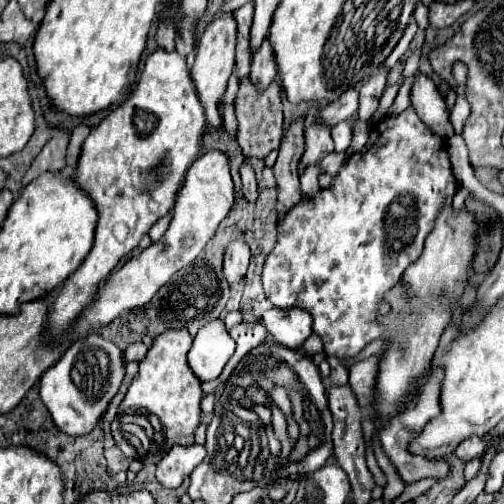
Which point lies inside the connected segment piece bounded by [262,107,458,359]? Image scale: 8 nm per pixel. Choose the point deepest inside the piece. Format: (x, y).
(337, 254)

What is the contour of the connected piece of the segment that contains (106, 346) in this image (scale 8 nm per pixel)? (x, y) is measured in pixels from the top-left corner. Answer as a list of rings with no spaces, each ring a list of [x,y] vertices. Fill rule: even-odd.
[[[94,333],[76,341],[62,355],[62,359],[42,375],[40,397],[60,431],[68,435],[84,435],[92,431],[92,427],[104,415],[110,399],[116,395],[122,383],[122,377],[124,377],[124,359],[120,349],[112,341]]]

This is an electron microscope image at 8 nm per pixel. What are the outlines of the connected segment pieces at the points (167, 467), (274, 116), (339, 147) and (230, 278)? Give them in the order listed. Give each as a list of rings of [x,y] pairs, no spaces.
[[[174,445],[174,449],[170,449],[170,453],[156,465],[156,479],[162,487],[180,487],[204,457],[206,449],[202,445]]]
[[[250,77],[240,79],[240,91],[236,97],[236,119],[238,119],[238,143],[246,157],[264,159],[270,151],[278,149],[282,137],[282,101],[280,83],[272,81],[266,89],[258,91]]]
[[[346,121],[338,123],[338,125],[332,129],[332,139],[334,139],[334,145],[336,145],[336,147],[334,147],[336,153],[346,151],[348,145],[350,145],[350,141],[352,141],[352,127],[350,127]]]
[[[232,241],[224,253],[224,277],[228,283],[240,283],[246,275],[250,249],[244,241]]]

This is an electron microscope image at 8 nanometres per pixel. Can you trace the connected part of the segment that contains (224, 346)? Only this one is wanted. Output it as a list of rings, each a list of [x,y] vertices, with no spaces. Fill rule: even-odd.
[[[210,321],[196,333],[194,345],[188,353],[188,365],[200,381],[218,379],[234,349],[236,343],[230,337],[224,321]]]

